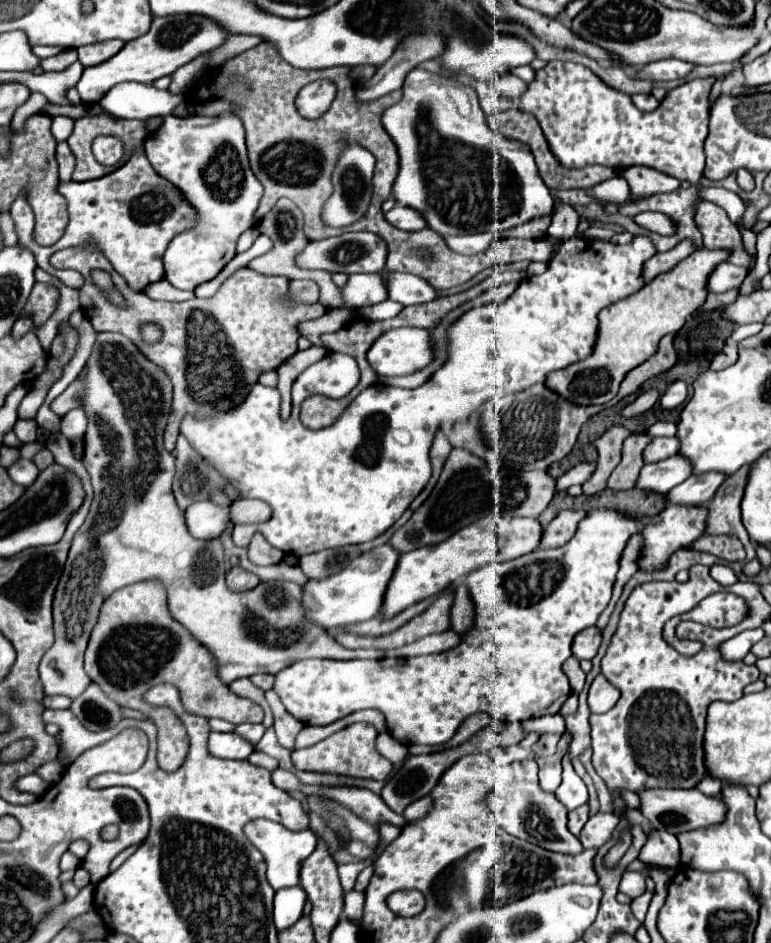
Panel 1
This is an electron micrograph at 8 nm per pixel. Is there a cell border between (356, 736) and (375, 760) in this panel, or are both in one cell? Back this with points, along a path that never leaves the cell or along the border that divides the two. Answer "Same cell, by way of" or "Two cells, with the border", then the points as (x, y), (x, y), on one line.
Same cell, by way of (353, 737)

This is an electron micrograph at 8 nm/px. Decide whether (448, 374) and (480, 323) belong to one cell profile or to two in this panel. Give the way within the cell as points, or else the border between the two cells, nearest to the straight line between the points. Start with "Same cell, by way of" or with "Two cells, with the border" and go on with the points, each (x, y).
Same cell, by way of (467, 350)

